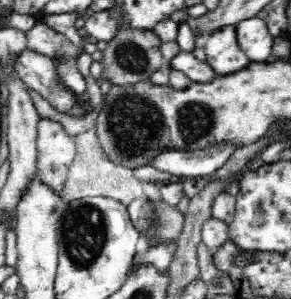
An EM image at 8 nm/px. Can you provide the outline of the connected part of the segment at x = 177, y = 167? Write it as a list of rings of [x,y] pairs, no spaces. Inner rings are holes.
[[[216,144],[191,152],[164,151],[149,166],[170,173],[174,179],[207,178],[222,168],[236,150],[237,146]]]

